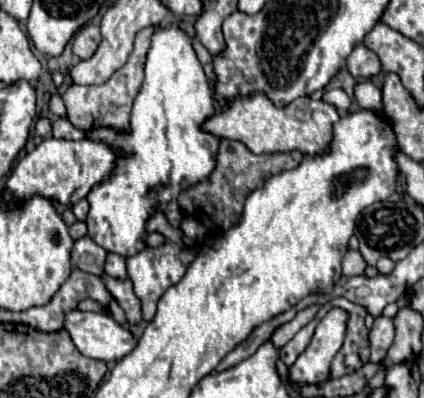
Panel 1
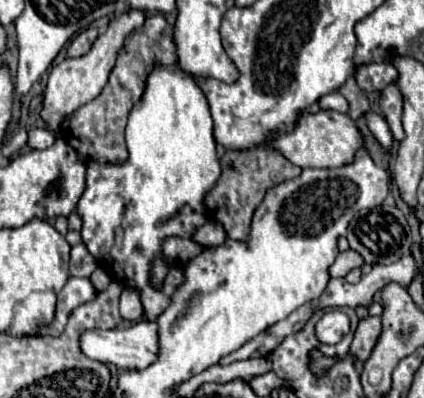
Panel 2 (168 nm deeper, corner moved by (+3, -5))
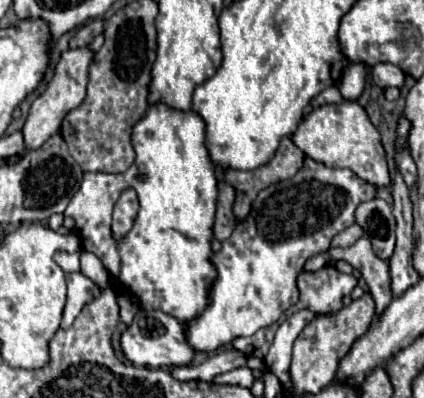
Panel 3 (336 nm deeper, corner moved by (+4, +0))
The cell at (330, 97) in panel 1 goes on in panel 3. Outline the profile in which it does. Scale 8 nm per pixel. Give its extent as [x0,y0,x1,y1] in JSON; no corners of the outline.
[310,86,344,108]

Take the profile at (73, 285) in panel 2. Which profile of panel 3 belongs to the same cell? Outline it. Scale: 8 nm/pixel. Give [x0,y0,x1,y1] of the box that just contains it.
[62,272,100,328]

